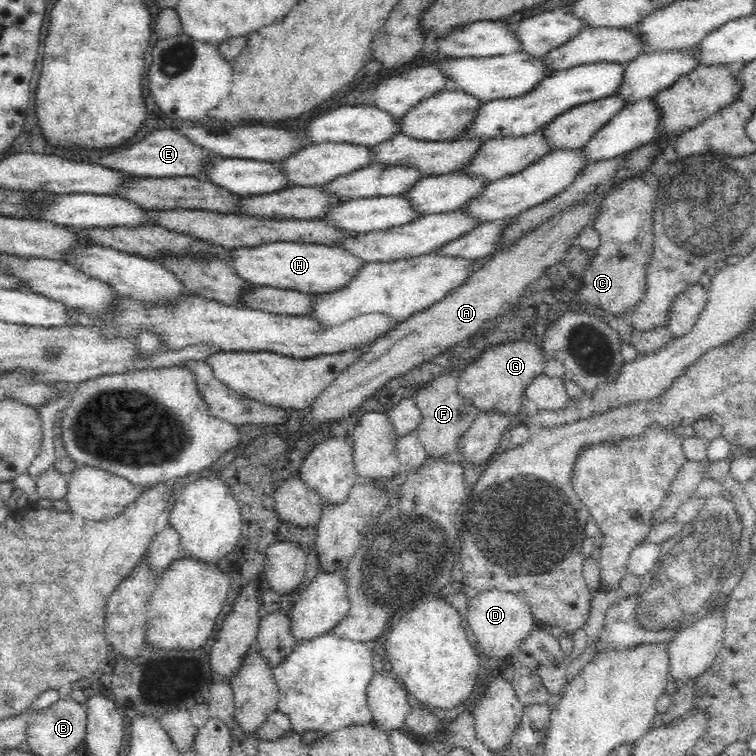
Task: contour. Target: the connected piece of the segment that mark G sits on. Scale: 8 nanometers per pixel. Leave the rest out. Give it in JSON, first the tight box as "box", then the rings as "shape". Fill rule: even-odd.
{"box":[458,341,547,420],"shape":[[[518,341],[518,344],[514,342],[500,348],[496,346],[494,350],[487,350],[475,363],[468,363],[458,374],[458,394],[478,414],[500,413],[511,420],[520,410],[526,387],[543,374],[547,361],[541,349],[528,341]]]}

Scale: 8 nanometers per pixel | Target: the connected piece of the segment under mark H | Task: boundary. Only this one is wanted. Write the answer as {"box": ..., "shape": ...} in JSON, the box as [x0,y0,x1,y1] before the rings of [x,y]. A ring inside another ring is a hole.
{"box":[228,242,366,296],"shape":[[[270,242],[254,248],[234,249],[228,263],[242,279],[252,283],[252,285],[298,290],[314,296],[344,290],[366,264],[364,259],[342,246],[298,242]]]}

